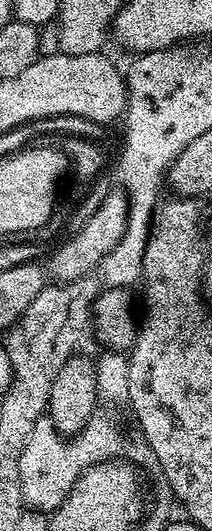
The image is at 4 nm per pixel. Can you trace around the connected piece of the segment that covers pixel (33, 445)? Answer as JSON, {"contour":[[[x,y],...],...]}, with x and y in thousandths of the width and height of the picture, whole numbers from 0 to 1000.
{"contour":[[[458,778],[410,793],[382,814],[297,821],[264,810],[236,783],[175,789],[85,874],[104,940],[132,957],[217,966],[264,962],[401,885],[575,859],[566,819],[533,802],[491,797],[481,780]]]}

